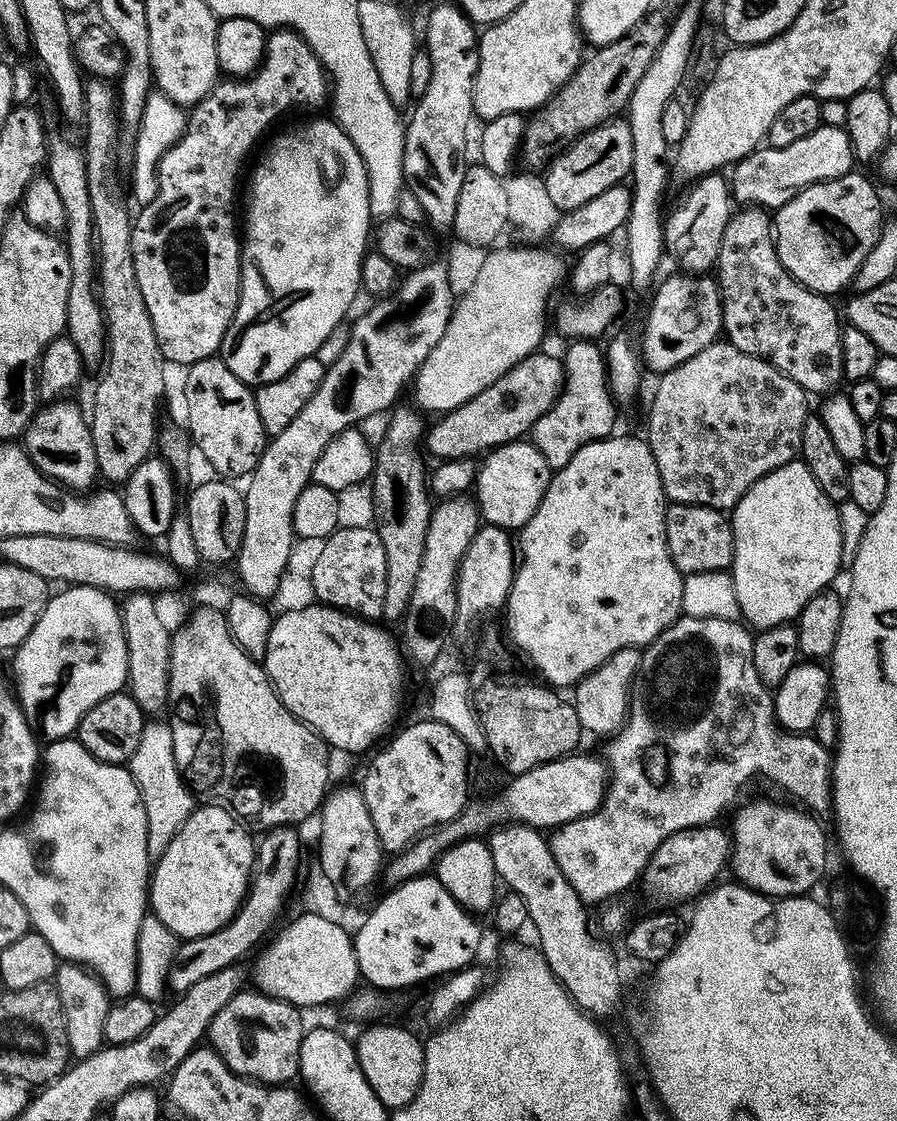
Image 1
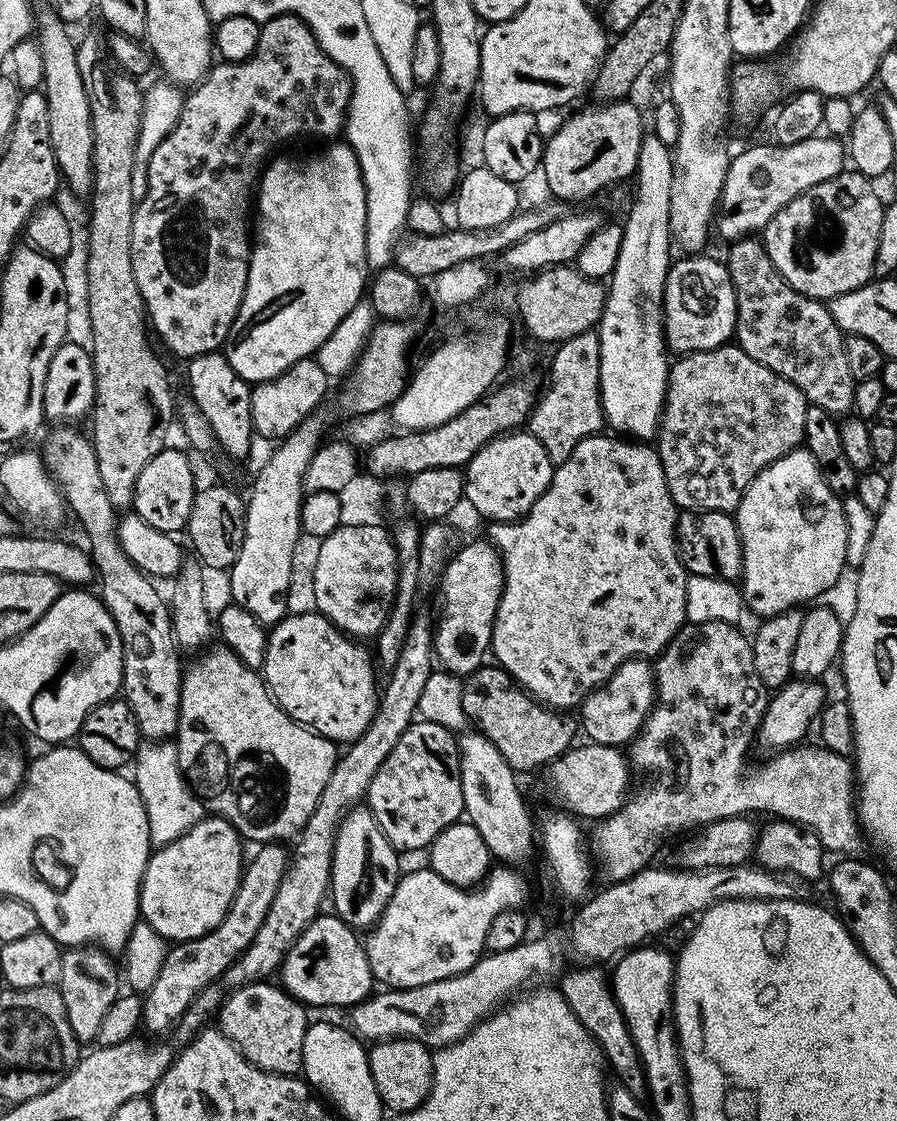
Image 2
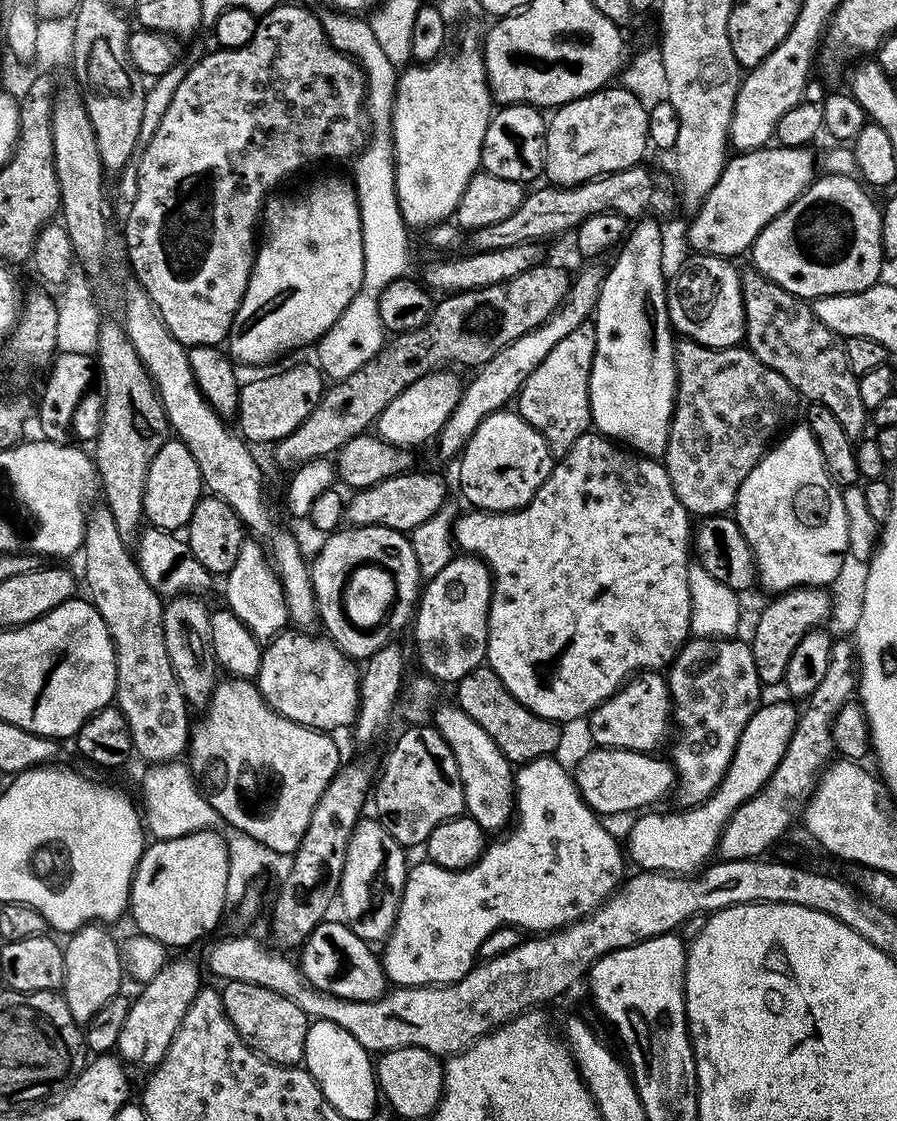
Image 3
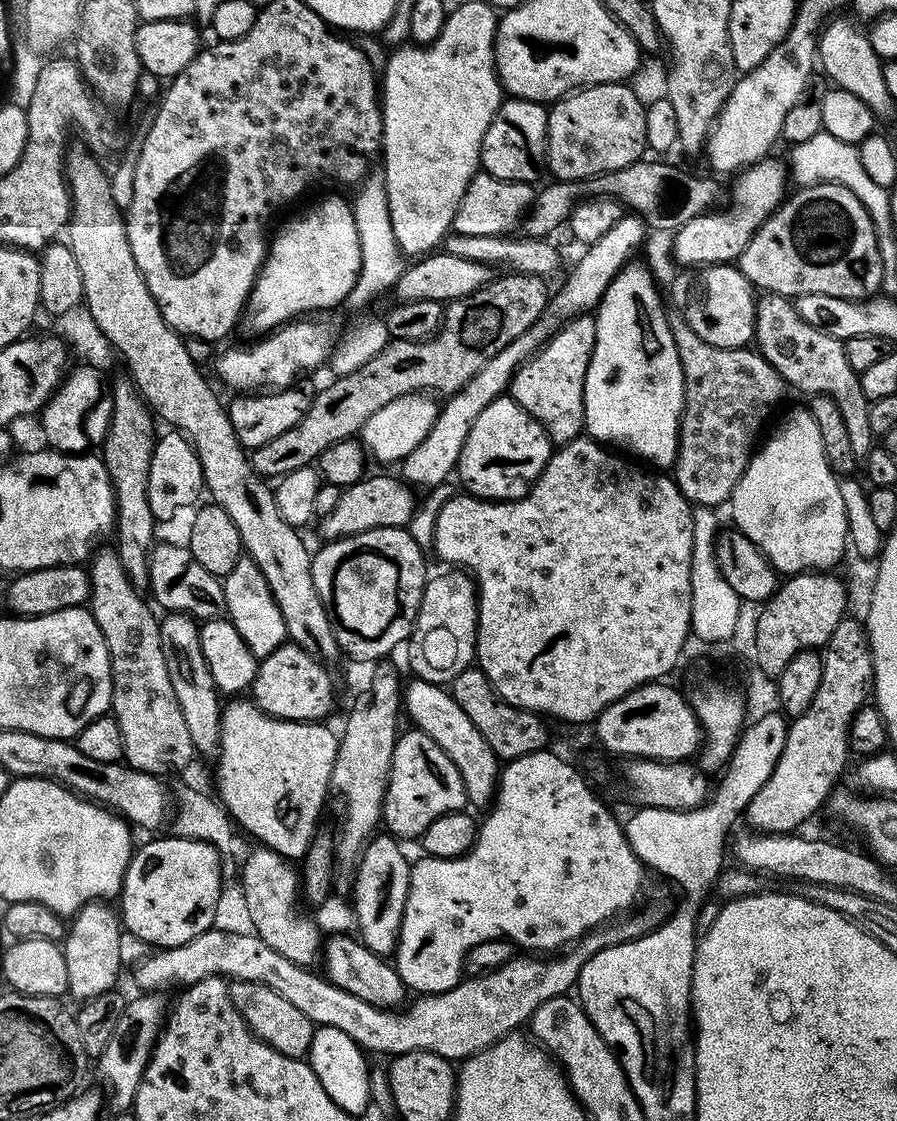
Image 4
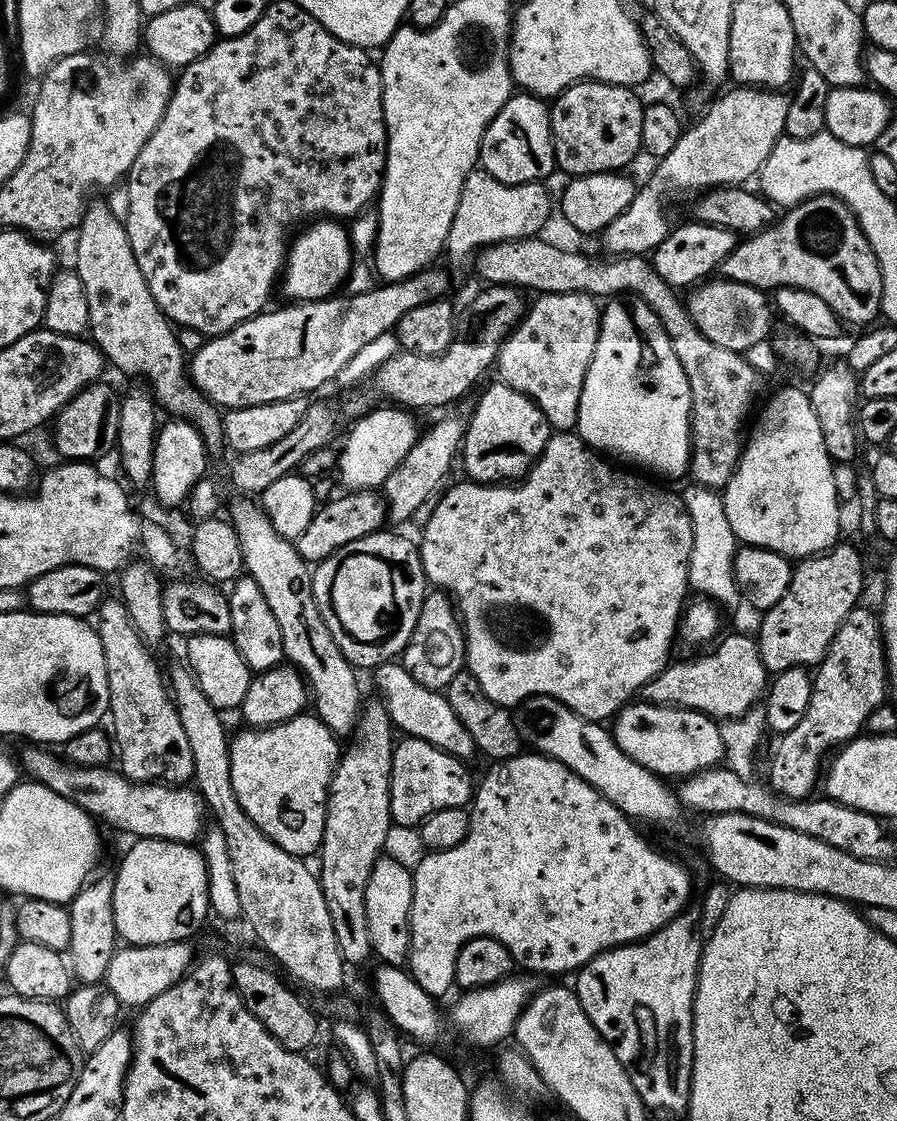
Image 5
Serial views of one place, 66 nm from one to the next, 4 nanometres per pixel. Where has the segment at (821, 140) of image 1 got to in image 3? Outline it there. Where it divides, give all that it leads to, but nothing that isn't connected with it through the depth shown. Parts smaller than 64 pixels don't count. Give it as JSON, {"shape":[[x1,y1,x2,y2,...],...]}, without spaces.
{"shape":[[765,146,753,148,750,152,737,151,725,163,718,182,706,193,695,209,696,217,688,228,688,244,691,251,705,256,722,256,737,258,749,251,753,242,758,238,760,231,770,223,793,200,797,200,803,192,812,185,818,176,818,160,812,157,813,149,807,148,781,148,779,146]]}

